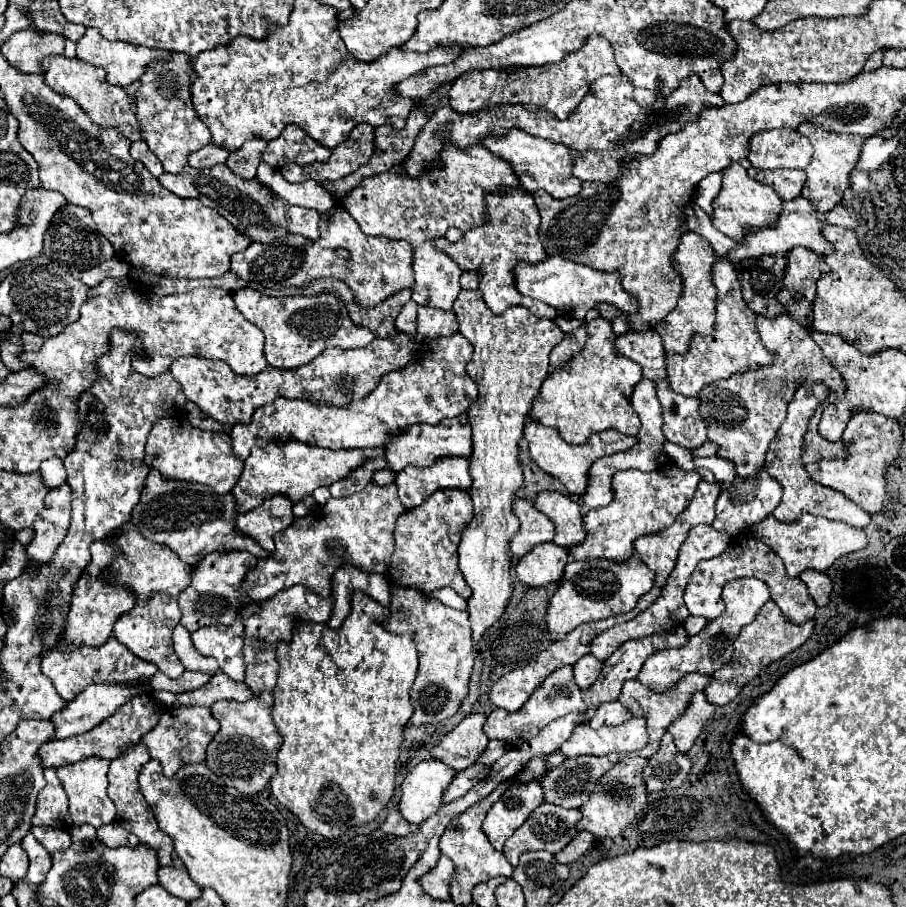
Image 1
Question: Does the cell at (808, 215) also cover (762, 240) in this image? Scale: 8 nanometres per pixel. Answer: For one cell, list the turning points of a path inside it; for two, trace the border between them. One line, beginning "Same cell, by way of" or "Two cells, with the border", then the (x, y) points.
Same cell, by way of (808, 217)

